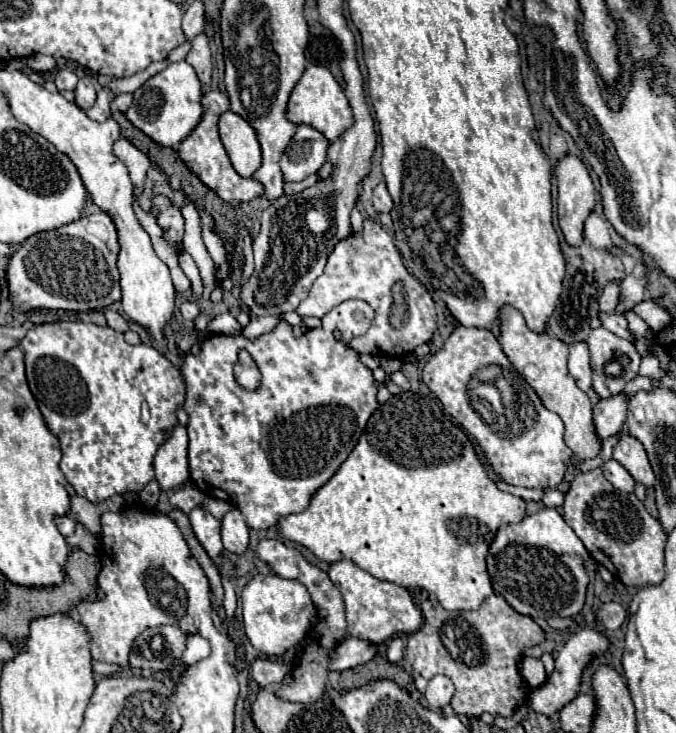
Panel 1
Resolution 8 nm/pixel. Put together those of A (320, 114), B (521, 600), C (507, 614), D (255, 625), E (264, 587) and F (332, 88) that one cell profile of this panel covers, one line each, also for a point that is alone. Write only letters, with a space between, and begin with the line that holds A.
A F
B
C
D E

